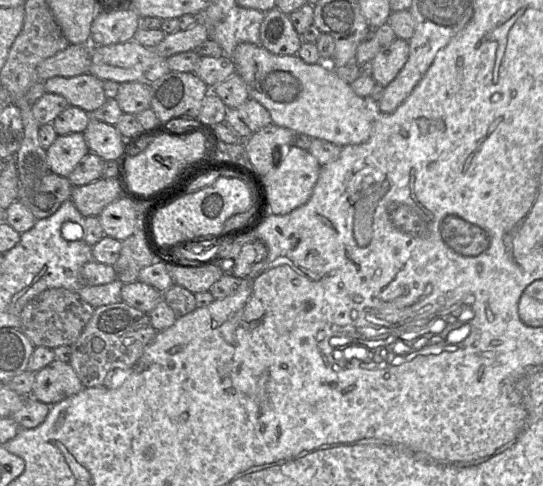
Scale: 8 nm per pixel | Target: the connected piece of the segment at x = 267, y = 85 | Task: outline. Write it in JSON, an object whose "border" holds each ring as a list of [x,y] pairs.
{"border":[[[251,43],[237,45],[232,61],[246,84],[249,98],[269,111],[273,124],[341,147],[369,139],[376,107],[358,96],[326,62],[307,64],[297,55],[276,55]]]}

